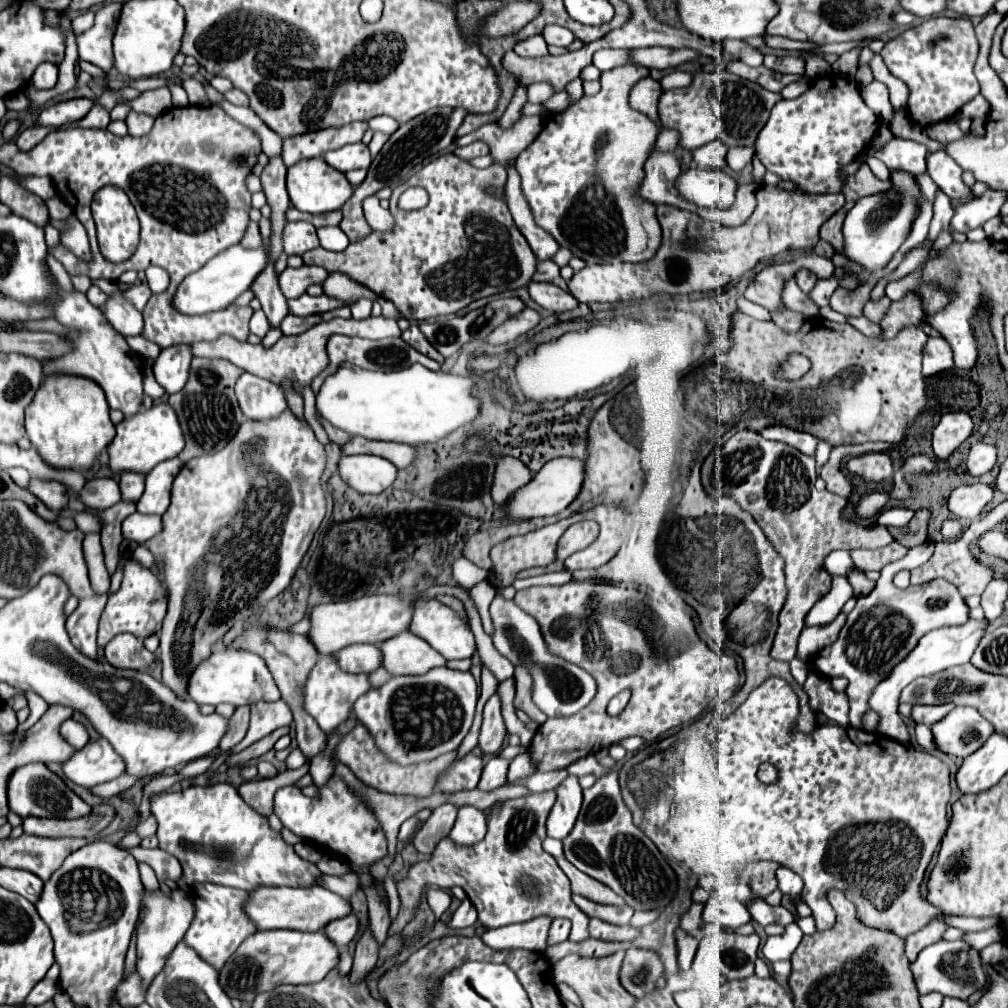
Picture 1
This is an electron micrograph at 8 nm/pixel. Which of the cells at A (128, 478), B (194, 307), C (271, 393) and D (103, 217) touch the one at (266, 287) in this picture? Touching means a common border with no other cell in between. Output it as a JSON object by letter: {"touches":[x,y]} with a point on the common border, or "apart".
{"A":"apart","B":{"touches":[261,273]},"C":"apart","D":"apart"}

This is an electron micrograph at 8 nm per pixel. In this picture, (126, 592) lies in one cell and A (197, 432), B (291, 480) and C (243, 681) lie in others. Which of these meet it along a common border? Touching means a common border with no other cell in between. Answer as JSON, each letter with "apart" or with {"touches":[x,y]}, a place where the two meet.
{"A":"apart","B":{"touches":[166,597]},"C":"apart"}

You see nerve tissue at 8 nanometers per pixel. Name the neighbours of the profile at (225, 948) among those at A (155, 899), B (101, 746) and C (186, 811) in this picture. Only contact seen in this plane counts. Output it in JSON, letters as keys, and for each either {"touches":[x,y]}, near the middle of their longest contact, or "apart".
{"A":{"touches":[193,913]},"B":"apart","C":{"touches":[219,883]}}

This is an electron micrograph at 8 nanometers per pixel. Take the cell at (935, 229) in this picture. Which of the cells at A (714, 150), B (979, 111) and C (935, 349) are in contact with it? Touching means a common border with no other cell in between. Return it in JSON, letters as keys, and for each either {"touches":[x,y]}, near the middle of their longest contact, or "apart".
{"A":"apart","B":"apart","C":"apart"}

